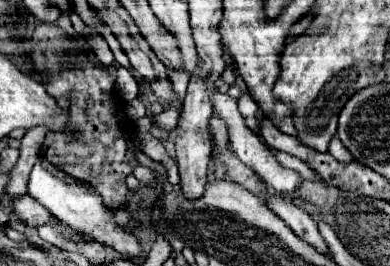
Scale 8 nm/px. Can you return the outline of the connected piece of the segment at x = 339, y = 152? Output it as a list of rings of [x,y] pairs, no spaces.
[[[334,137],[332,139],[332,145],[330,145],[330,149],[328,149],[338,161],[344,161],[344,163],[348,163],[348,161],[352,161],[352,155],[344,149],[344,145],[340,143],[340,139],[338,137]]]

